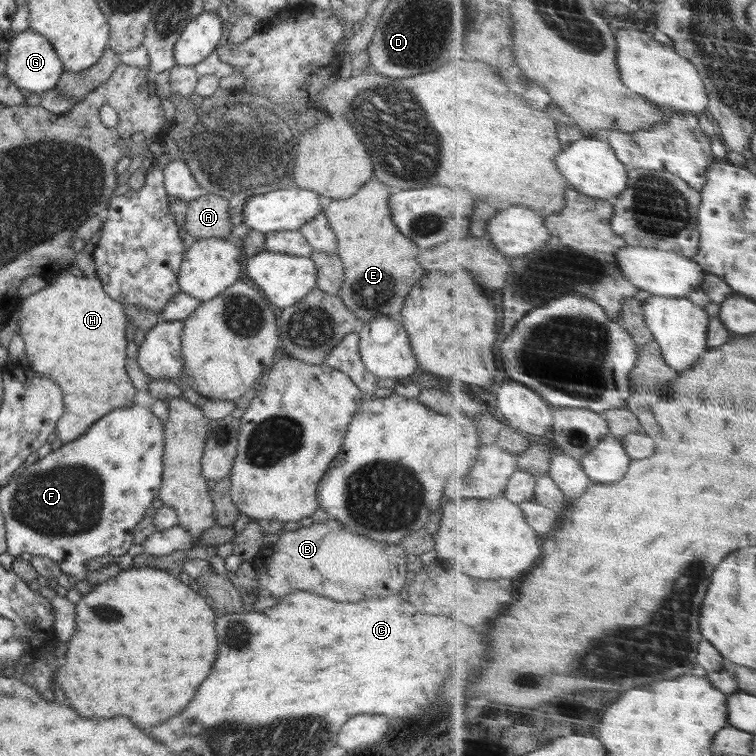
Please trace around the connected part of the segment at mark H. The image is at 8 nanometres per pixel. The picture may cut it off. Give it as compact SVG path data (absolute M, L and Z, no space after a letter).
M66 270L49 278L44 288L23 299L17 317L17 334L25 344L26 363L32 366L34 372L46 374L56 380L62 390L64 410L56 423L55 433L63 444L84 434L90 425L111 410L134 404L137 390L124 367L127 356L126 326L129 321L127 310L121 302L106 294L97 276L76 277L70 270Z

